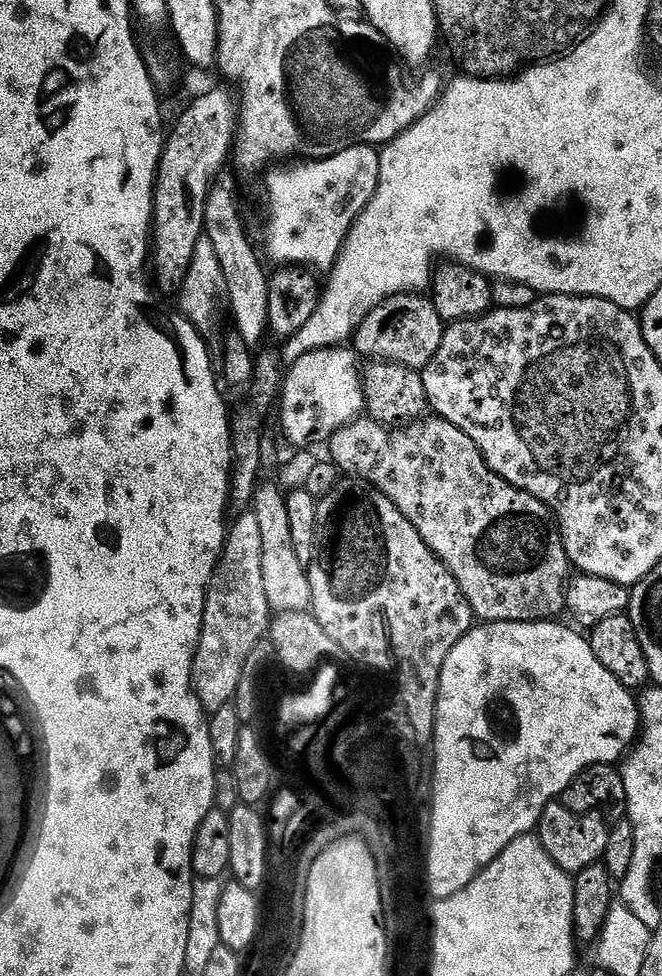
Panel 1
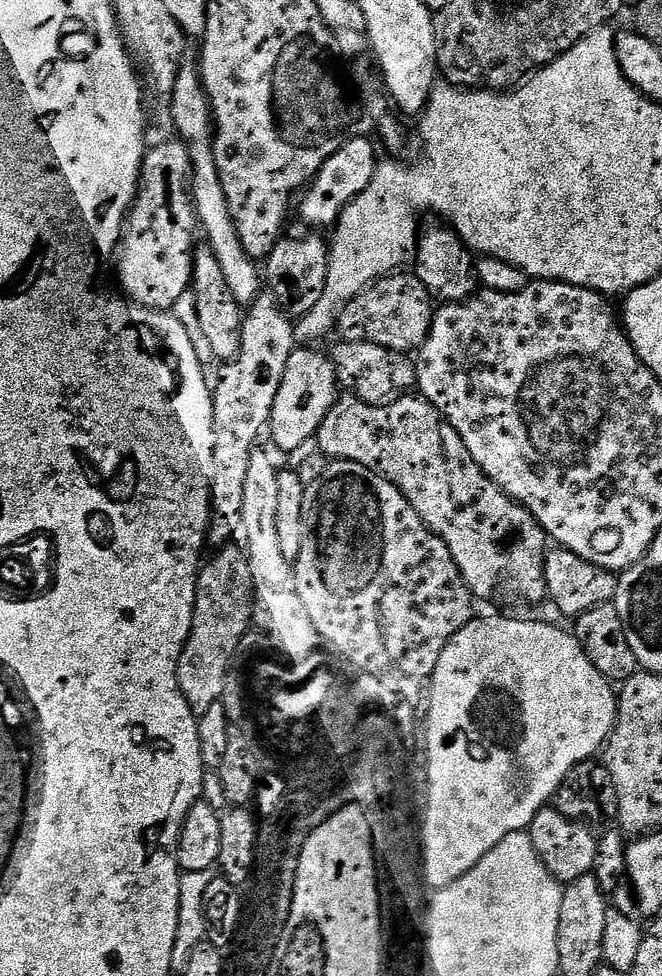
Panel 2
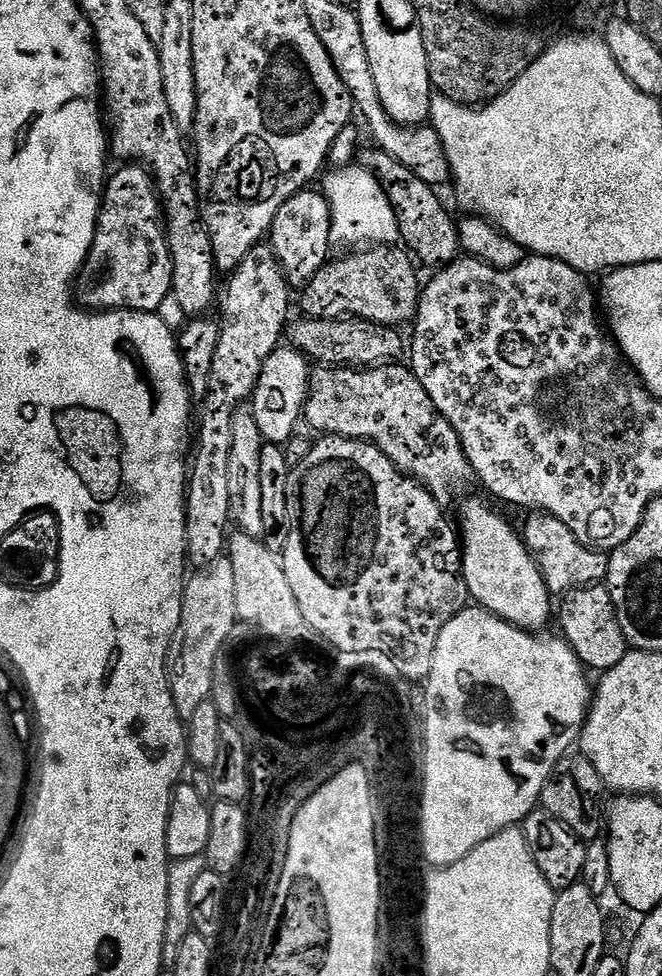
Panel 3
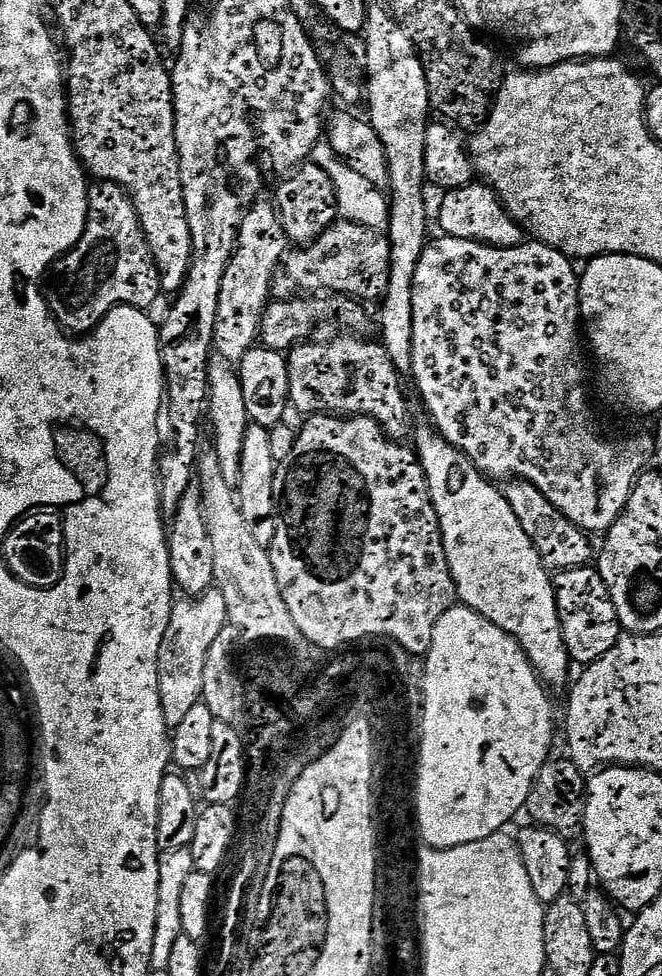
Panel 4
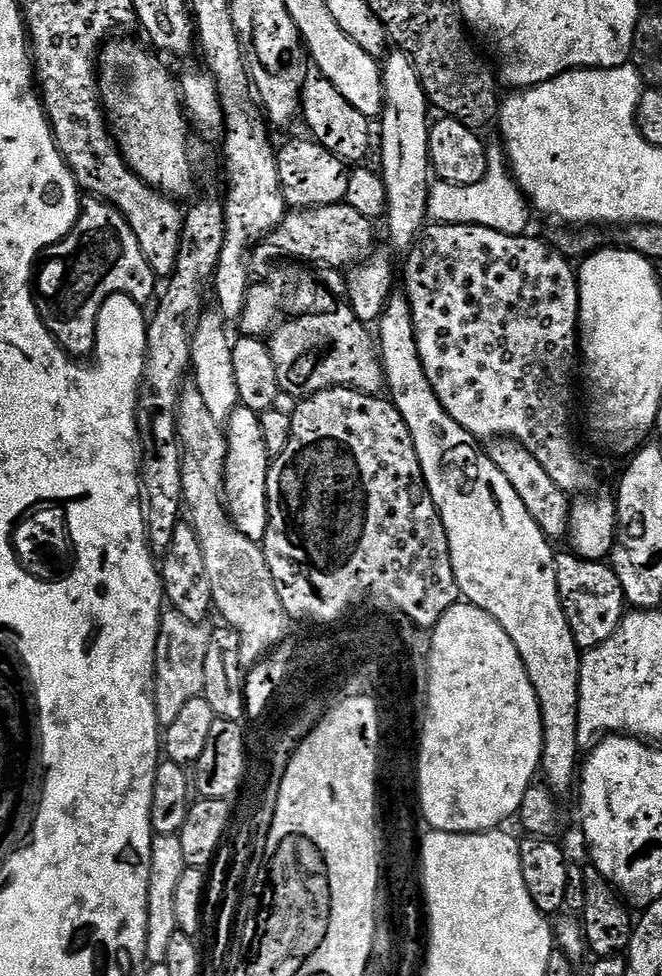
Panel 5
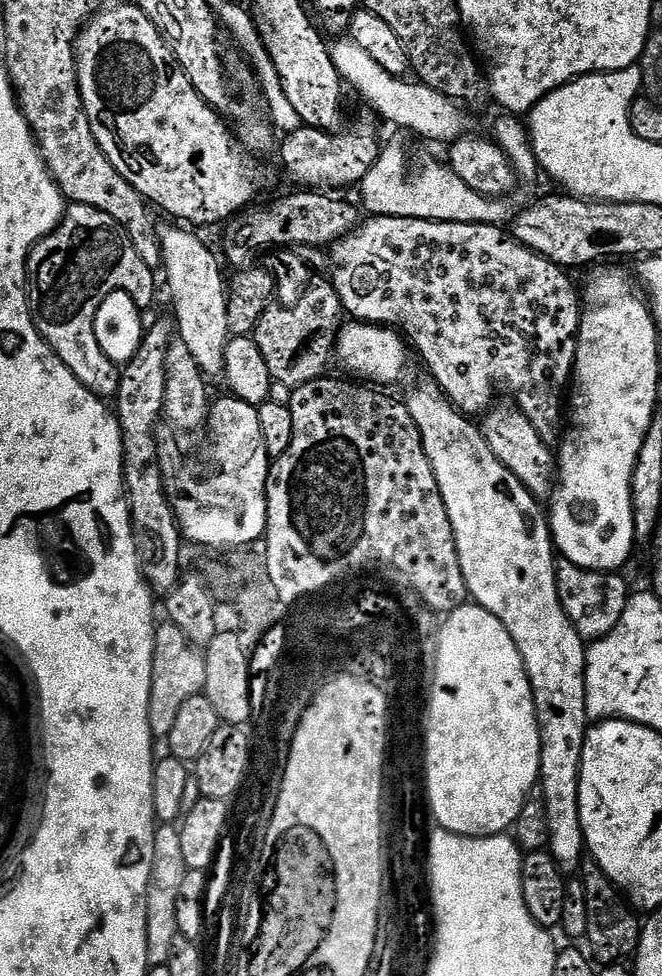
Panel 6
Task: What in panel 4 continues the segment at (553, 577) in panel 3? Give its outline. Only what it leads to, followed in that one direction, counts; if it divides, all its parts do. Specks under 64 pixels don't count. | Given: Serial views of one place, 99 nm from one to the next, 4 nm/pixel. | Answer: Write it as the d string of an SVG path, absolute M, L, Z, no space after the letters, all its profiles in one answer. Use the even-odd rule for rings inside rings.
M513 479L507 485L506 495L510 502L510 508L514 514L518 514L518 522L522 522L522 530L526 530L528 537L534 542L538 554L544 559L545 565L556 572L569 572L571 568L587 568L593 563L592 544L589 533L583 532L538 486L534 486L528 480Z

